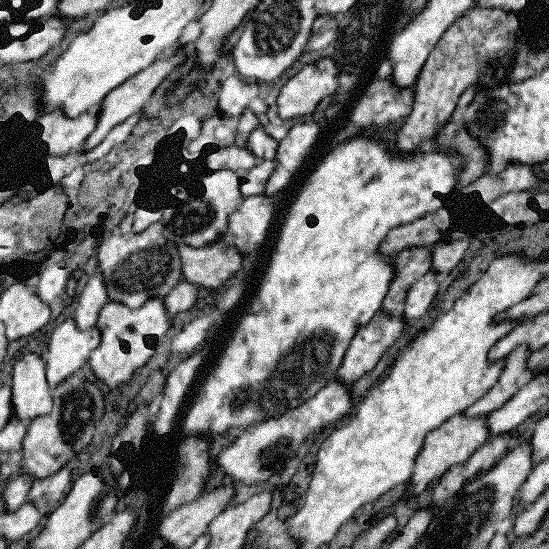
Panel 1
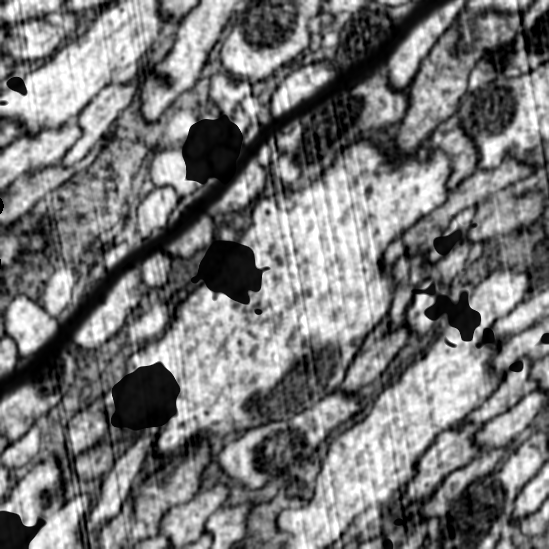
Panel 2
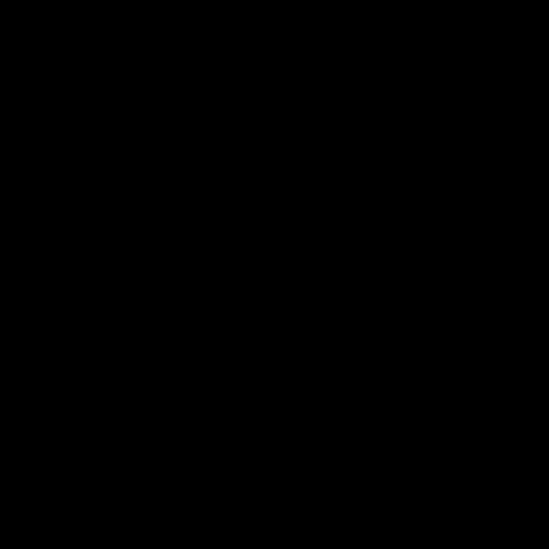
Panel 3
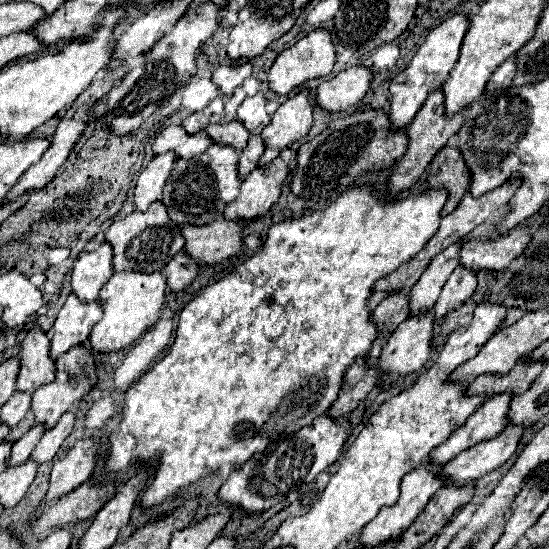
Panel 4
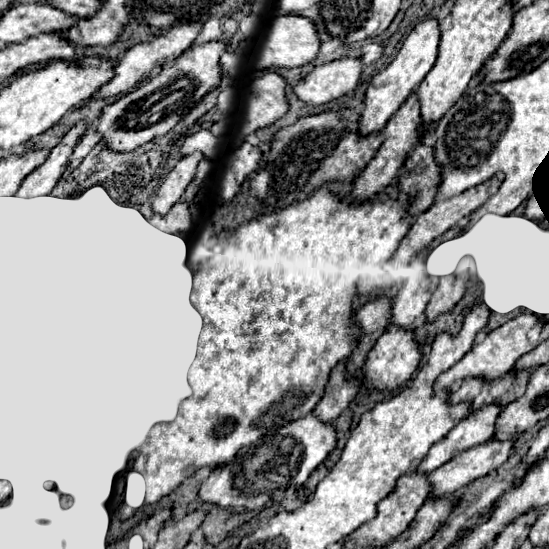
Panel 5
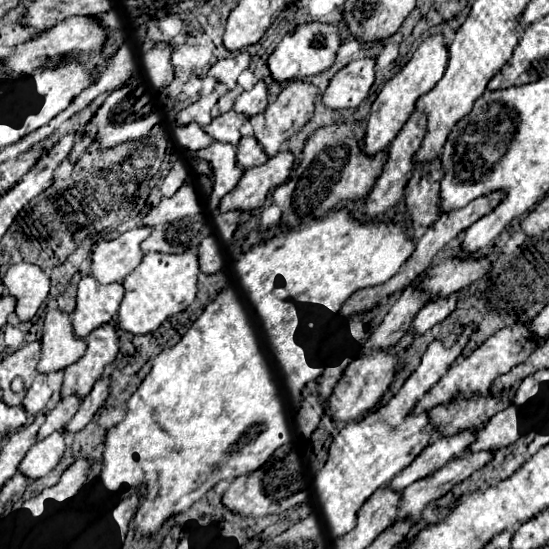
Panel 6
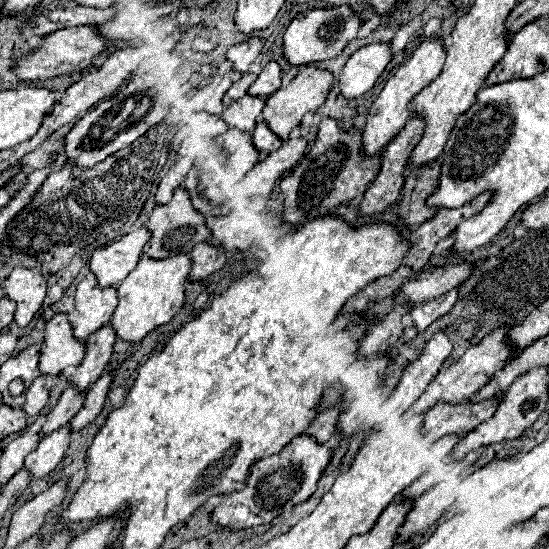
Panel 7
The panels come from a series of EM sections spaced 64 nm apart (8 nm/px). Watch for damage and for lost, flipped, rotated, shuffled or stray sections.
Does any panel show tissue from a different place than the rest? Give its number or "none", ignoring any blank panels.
none

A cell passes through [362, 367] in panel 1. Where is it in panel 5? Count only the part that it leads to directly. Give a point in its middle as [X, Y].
[340, 392]

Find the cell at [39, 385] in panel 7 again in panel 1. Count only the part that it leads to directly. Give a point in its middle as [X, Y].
[15, 433]

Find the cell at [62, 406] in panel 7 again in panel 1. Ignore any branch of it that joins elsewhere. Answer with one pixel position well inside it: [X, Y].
[18, 493]

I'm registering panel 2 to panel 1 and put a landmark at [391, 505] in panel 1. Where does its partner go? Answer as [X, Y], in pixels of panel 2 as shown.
[399, 505]

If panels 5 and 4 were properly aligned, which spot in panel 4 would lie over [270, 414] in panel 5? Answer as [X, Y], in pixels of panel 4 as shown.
[281, 419]

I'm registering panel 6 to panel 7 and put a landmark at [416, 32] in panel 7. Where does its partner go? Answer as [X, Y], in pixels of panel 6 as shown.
[412, 40]

